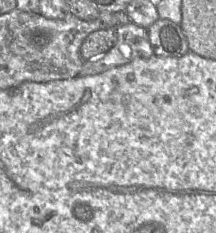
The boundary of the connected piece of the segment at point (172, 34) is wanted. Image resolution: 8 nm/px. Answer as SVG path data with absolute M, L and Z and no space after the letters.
M159 18L147 34L153 53L161 57L180 57L190 51L187 39L179 24Z

